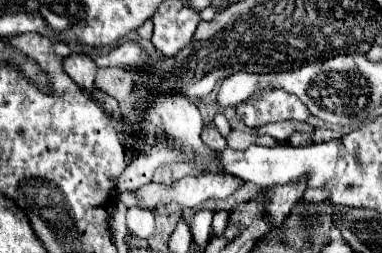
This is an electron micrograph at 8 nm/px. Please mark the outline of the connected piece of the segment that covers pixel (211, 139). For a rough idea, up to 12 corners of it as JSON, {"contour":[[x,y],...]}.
{"contour":[[203,129],[203,139],[211,149],[223,151],[225,137],[217,129]]}

